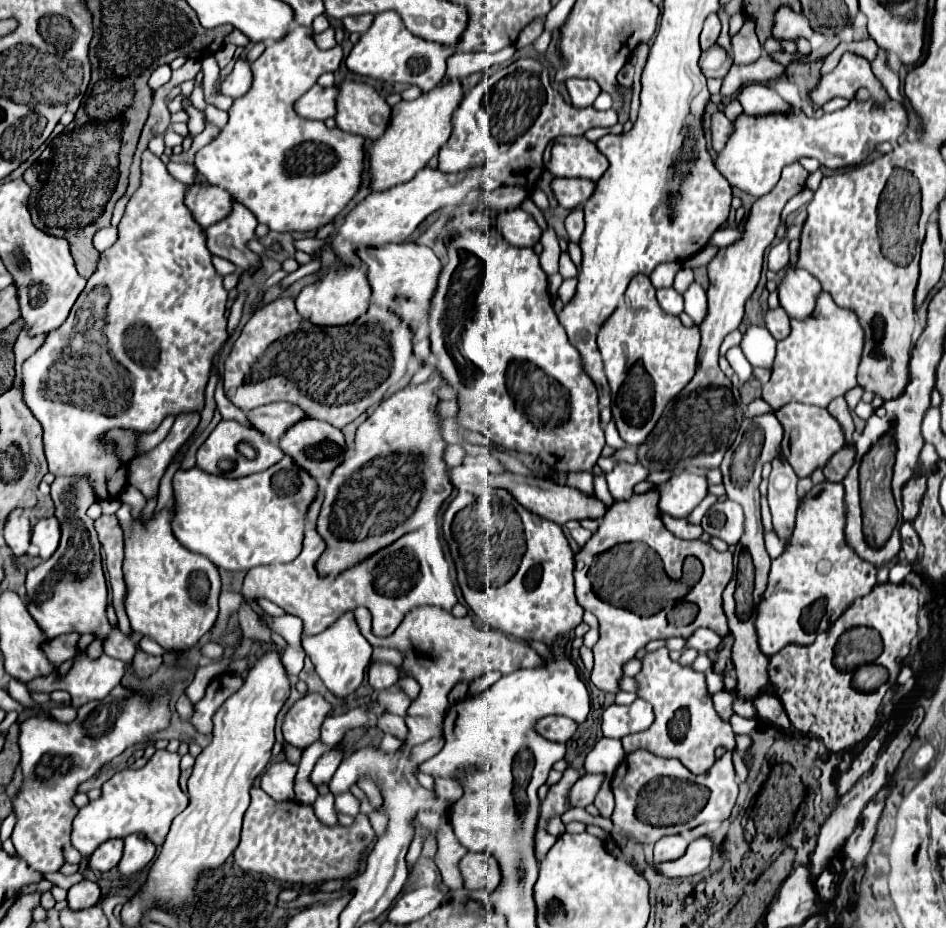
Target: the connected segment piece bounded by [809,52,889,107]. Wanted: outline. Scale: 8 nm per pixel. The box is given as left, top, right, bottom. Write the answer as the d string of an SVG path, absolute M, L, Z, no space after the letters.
M846 52L841 57L839 65L835 67L835 71L831 71L829 75L823 75L821 81L811 89L809 97L817 107L823 107L833 97L845 97L849 101L855 99L857 89L861 89L861 87L869 89L871 99L877 105L883 105L885 101L889 101L887 89L875 77L870 61Z

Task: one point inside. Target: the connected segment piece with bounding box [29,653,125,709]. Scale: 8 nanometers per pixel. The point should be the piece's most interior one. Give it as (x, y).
(89, 679)

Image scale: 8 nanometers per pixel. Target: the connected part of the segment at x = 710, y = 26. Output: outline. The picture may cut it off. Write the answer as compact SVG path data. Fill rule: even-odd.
M709 15L705 19L705 25L703 25L703 31L701 31L701 49L707 51L719 37L721 33L721 21L719 21L719 15Z

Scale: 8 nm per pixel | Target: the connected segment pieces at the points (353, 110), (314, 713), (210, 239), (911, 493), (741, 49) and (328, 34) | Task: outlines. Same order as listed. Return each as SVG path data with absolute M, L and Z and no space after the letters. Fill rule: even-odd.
M357 81L339 85L339 115L335 115L335 121L341 131L375 141L385 133L389 119L391 107L373 87Z
M307 693L287 711L283 719L283 737L287 743L295 747L309 747L319 739L321 723L333 709L331 703L323 699L319 693Z
M233 203L233 211L221 223L207 227L207 247L213 255L229 259L241 269L261 269L261 257L249 249L249 241L255 239L257 219L241 203Z
M911 481L903 487L903 519L913 521L925 493L925 481Z
M745 23L743 29L731 37L731 45L733 45L733 61L735 63L753 63L763 53L763 47L755 35L753 23Z
M327 29L327 31L323 31L323 33L319 33L319 35L315 35L315 41L317 41L317 45L321 47L321 49L333 49L337 43L335 43L335 33L333 33L333 29Z

